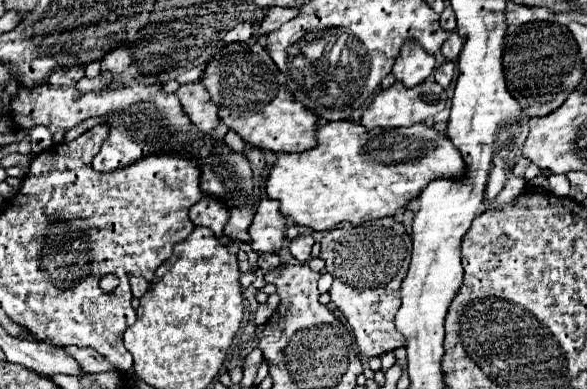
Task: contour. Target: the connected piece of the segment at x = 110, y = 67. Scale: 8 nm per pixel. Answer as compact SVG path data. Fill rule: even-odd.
M118 47L118 49L114 49L112 53L108 53L102 61L100 61L100 65L102 65L102 73L114 73L114 75L118 75L118 73L122 73L128 65L130 65L130 53L128 53L128 49L126 47Z

